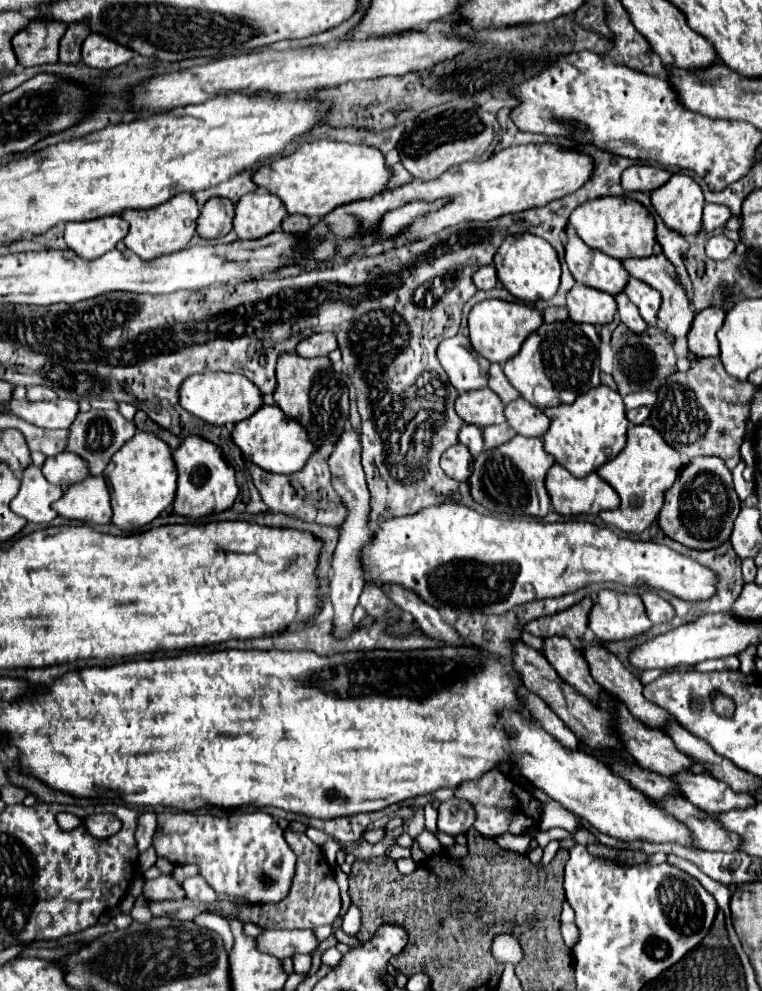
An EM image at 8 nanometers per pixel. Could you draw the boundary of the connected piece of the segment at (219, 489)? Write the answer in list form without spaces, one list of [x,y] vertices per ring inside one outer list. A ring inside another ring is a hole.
[[[187,436],[181,446],[173,452],[177,464],[177,496],[173,502],[175,514],[187,518],[203,518],[209,514],[223,512],[233,506],[237,498],[237,484],[235,484],[235,470],[225,462],[221,448],[213,442],[203,440],[201,436]]]

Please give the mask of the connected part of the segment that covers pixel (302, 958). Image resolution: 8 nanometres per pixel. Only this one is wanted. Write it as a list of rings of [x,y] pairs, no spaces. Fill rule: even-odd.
[[[295,954],[293,956],[293,972],[295,974],[307,974],[311,968],[311,956],[309,954]]]

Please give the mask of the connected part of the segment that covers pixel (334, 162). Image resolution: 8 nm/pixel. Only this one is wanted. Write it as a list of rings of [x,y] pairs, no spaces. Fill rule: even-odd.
[[[321,138],[303,142],[293,154],[281,156],[271,164],[261,166],[257,172],[253,172],[253,182],[255,186],[279,196],[289,214],[323,218],[339,204],[365,200],[379,194],[387,186],[389,176],[391,172],[387,170],[385,158],[377,148]]]

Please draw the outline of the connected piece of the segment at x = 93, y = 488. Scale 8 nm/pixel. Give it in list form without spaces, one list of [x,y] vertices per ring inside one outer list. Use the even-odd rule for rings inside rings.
[[[89,476],[71,484],[65,494],[53,504],[59,516],[89,524],[111,522],[111,498],[103,476]]]

